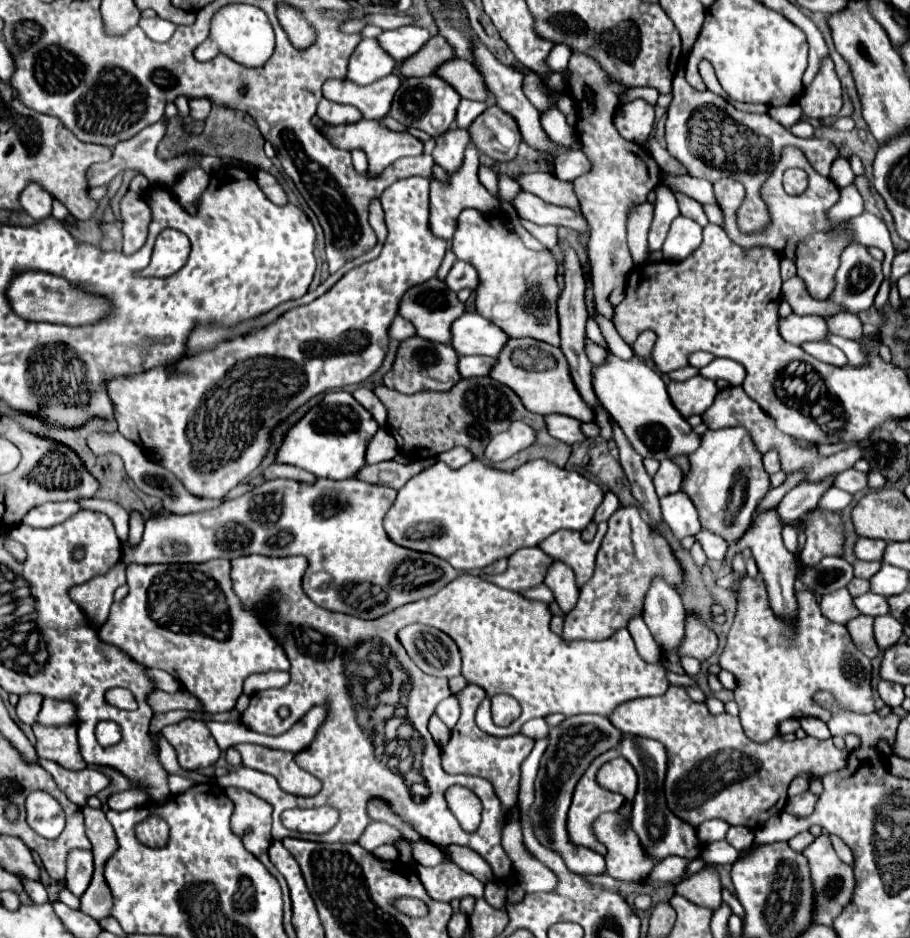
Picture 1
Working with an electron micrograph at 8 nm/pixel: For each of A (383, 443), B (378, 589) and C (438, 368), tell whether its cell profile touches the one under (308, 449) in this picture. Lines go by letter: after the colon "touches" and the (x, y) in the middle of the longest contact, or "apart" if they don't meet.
A: touches (369, 444)
B: touches (335, 479)
C: apart

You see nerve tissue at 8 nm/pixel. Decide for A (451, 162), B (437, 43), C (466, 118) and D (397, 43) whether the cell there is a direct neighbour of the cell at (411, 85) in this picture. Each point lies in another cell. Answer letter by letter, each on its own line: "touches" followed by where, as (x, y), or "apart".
A: touches (444, 131)
B: touches (419, 76)
C: touches (456, 111)
D: apart

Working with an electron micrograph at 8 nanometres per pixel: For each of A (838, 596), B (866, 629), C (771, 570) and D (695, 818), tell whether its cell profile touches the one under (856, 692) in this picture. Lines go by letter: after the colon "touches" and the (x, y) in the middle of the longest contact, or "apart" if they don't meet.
A: touches (827, 617)
B: touches (855, 643)
C: touches (770, 604)
D: touches (749, 737)

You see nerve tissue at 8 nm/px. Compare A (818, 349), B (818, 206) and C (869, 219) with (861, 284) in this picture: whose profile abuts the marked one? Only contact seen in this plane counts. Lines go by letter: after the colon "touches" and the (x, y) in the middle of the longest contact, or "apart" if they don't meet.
A: apart
B: touches (837, 269)
C: touches (861, 243)

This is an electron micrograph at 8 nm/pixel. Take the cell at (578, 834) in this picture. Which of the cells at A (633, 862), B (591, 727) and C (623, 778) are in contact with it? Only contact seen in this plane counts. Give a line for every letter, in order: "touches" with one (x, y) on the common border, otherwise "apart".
A: touches (595, 836)
B: touches (571, 804)
C: touches (606, 786)

